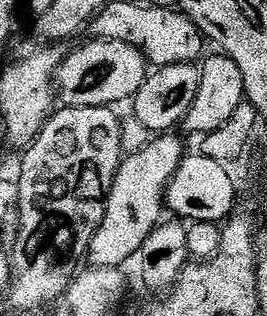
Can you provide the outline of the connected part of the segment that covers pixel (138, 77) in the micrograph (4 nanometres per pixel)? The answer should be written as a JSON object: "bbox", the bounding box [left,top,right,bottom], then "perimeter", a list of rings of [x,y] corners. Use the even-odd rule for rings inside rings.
{"bbox":[56,38,147,107],"perimeter":[[[94,38],[92,42],[66,54],[57,70],[56,98],[67,107],[113,107],[124,99],[125,102],[132,100],[139,93],[147,74],[145,52],[123,41]]]}

